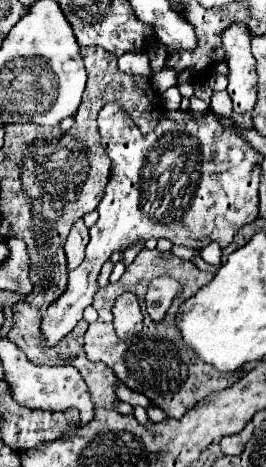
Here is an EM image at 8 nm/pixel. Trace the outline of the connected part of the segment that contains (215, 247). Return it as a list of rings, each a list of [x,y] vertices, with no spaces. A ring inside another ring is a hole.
[[[209,244],[209,246],[205,246],[205,248],[199,252],[199,256],[201,256],[207,264],[221,266],[221,248],[219,248],[219,244]]]

